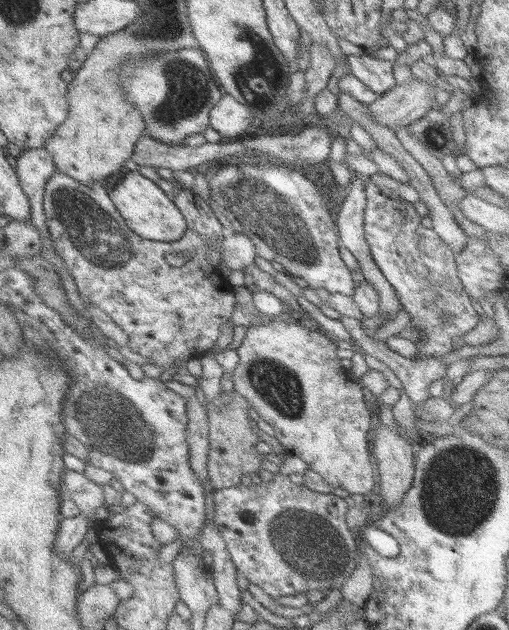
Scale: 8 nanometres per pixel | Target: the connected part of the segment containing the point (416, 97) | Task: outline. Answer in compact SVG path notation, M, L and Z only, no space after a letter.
M412 75L412 80L405 84L394 84L367 105L367 111L373 117L371 121L392 131L406 128L431 110L431 91L433 84Z

